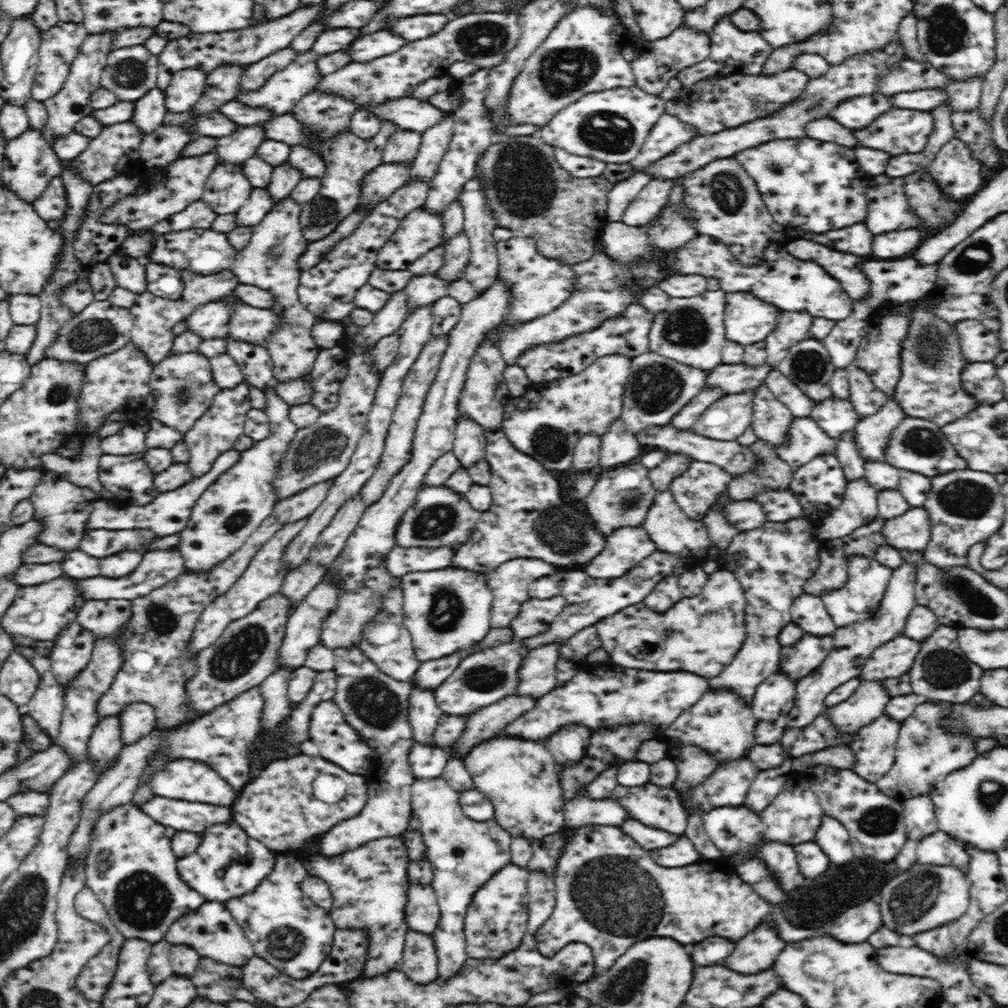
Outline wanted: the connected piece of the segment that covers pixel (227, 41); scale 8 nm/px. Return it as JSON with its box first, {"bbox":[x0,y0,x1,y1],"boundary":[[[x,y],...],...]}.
{"bbox":[157,4,323,90],"boundary":[[[323,4],[302,6],[290,14],[272,18],[262,25],[246,27],[240,30],[229,30],[223,33],[188,33],[182,38],[167,41],[164,50],[158,57],[157,87],[160,90],[170,84],[171,76],[184,68],[197,68],[206,74],[222,64],[239,64],[248,66],[289,46],[294,37],[313,21],[323,9]]]}

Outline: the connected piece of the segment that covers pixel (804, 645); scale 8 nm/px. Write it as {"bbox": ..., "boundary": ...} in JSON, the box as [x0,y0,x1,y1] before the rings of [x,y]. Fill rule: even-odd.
{"bbox":[779,633,832,682],"boundary":[[[805,633],[796,644],[782,650],[779,670],[790,674],[790,679],[798,682],[816,666],[820,666],[830,648],[832,636],[812,636]]]}

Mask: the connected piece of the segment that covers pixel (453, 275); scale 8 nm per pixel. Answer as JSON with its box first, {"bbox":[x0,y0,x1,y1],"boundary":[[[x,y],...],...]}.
{"bbox":[435,230,470,282],"boundary":[[[463,230],[450,239],[445,244],[444,264],[435,272],[435,276],[446,282],[462,279],[470,258],[470,241]]]}

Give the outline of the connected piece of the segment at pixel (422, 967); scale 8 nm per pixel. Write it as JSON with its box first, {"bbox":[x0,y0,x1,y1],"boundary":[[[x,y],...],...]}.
{"bbox":[396,929,438,985],"boundary":[[[409,929],[405,936],[402,962],[396,969],[404,971],[408,978],[420,985],[428,984],[438,977],[438,955],[433,935]]]}

